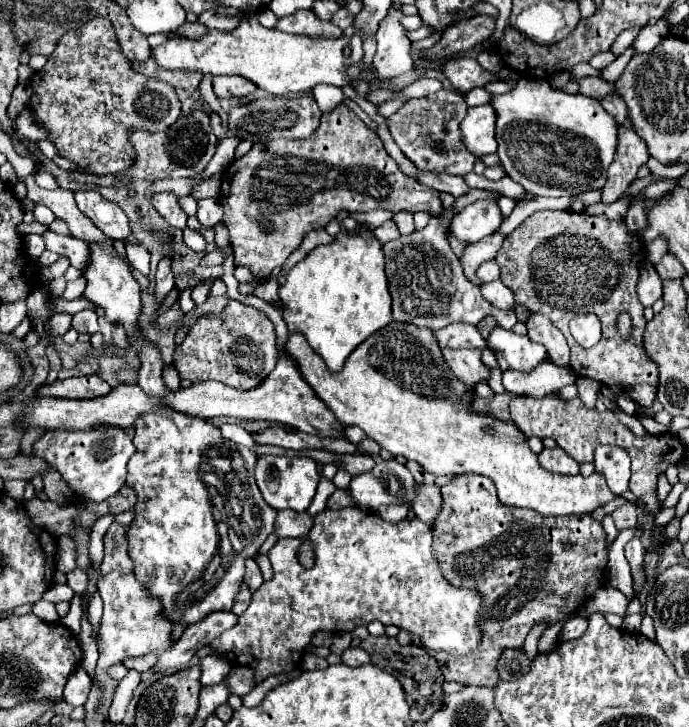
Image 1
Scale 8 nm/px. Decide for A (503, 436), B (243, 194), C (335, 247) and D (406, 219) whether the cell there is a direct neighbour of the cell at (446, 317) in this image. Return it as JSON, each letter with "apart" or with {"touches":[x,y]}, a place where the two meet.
{"A":{"touches":[413,324]},"B":{"touches":[439,213]},"C":{"touches":[387,281]},"D":{"touches":[409,233]}}

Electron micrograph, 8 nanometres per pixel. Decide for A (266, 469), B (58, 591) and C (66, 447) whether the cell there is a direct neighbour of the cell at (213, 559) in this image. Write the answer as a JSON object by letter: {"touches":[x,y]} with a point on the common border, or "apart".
{"A":{"touches":[259,489]},"B":"apart","C":{"touches":[129,459]}}

